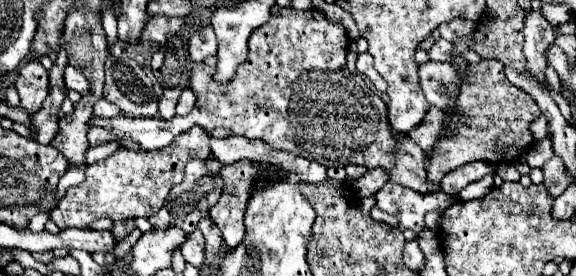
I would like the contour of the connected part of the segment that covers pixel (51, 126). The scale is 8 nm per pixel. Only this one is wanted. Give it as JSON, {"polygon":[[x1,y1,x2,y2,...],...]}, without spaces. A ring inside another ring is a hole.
{"polygon":[[60,48,58,50,58,58,50,70,50,90,48,90,48,98,44,100,42,108,34,114,32,118,32,128,36,132,36,140,40,144,50,144,54,140,54,136,58,134,58,122,56,116,60,116,60,106,66,98,66,88,64,88,64,68,68,66,68,58,66,58,66,50]]}

